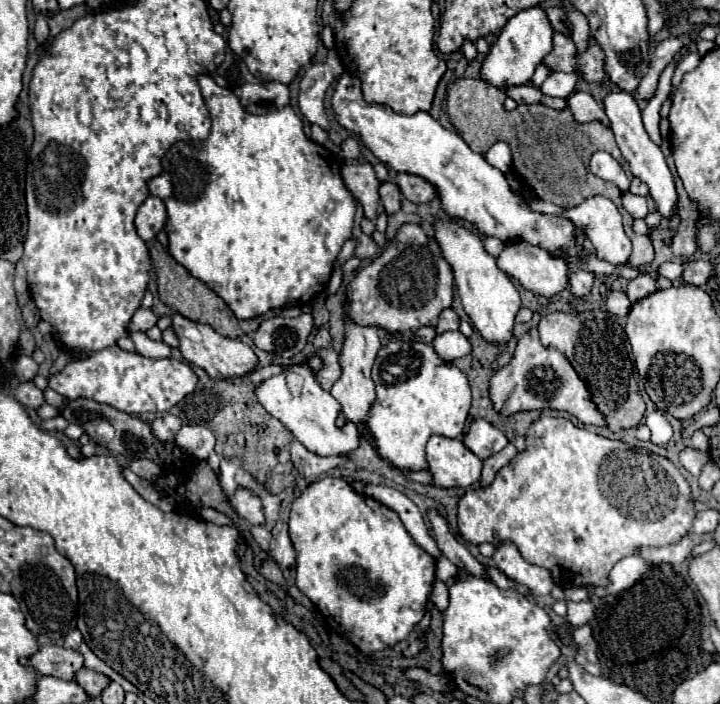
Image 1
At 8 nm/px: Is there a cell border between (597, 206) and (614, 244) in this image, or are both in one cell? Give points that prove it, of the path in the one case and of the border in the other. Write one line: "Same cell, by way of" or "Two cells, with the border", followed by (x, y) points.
Same cell, by way of (600, 227)

